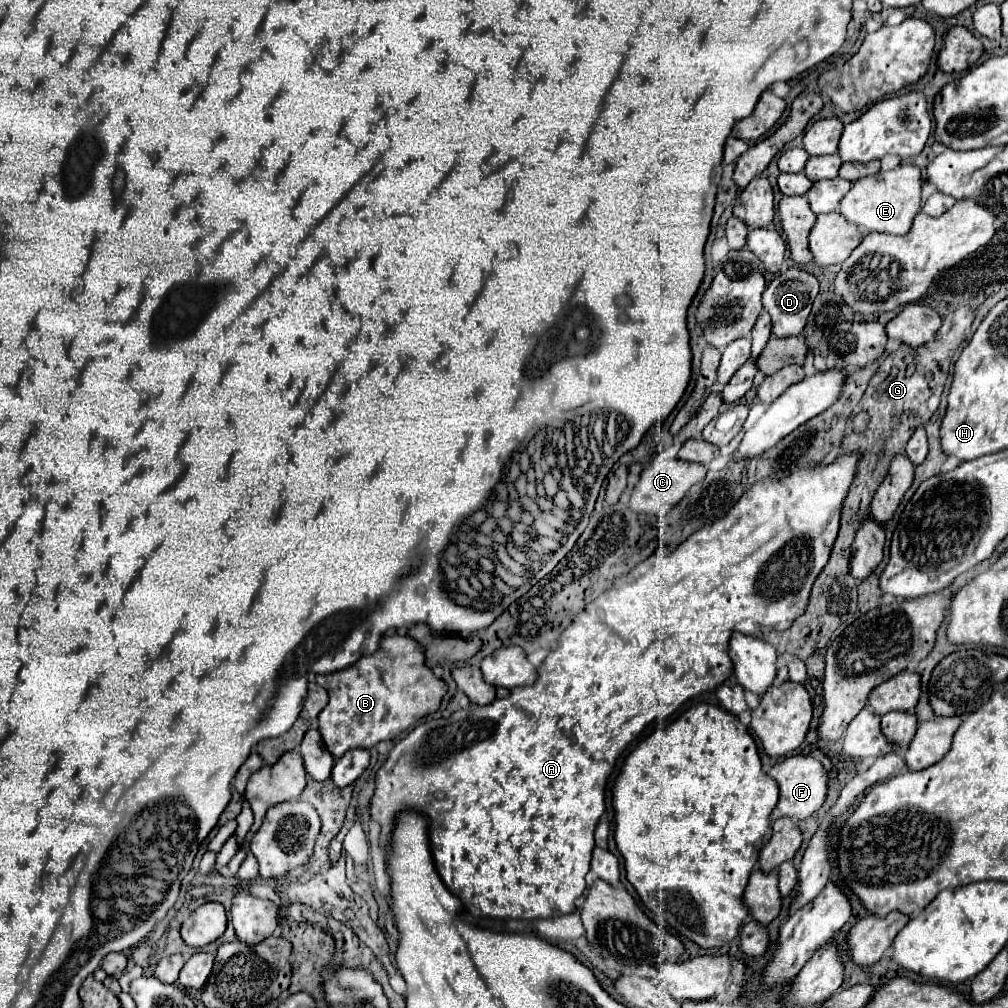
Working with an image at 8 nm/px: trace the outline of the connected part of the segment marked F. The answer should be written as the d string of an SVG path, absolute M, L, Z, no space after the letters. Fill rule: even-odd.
M790 756L784 762L772 766L768 774L770 774L770 778L774 778L778 782L778 788L780 788L780 800L770 814L772 822L778 820L778 818L784 818L784 816L804 820L822 806L824 796L826 796L828 774L818 760L808 758L808 756Z

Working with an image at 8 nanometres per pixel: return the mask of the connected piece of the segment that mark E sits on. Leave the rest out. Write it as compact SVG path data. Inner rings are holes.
M906 164L890 172L878 172L874 176L860 178L852 184L850 192L840 204L840 214L862 228L864 232L886 232L886 234L906 234L912 226L916 212L920 210L920 186L922 174L918 166Z

